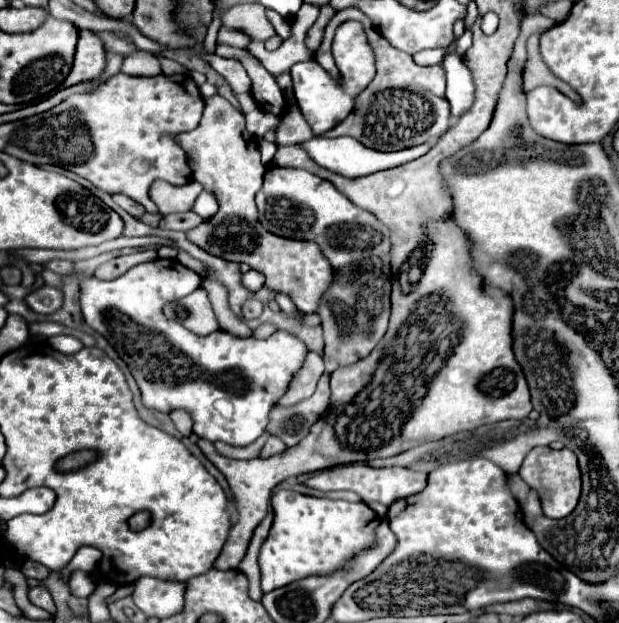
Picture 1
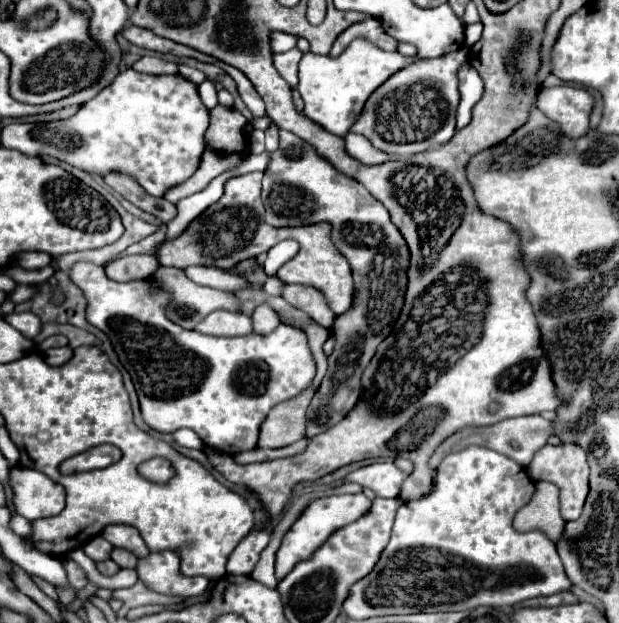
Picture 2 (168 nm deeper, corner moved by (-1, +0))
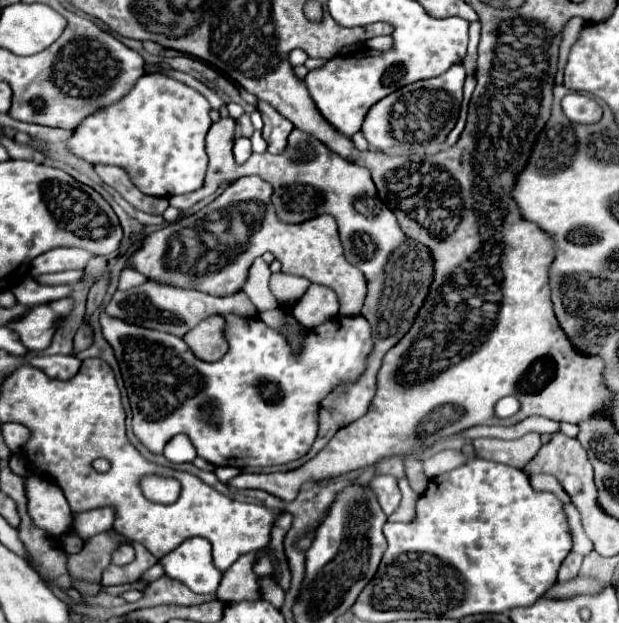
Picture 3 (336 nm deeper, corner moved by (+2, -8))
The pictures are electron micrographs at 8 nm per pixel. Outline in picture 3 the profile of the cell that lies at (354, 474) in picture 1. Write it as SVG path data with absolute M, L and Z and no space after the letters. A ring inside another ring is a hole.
M375 476L371 480L371 488L377 492L377 498L379 498L383 512L387 516L391 516L401 502L401 492L397 486L397 480L393 476Z

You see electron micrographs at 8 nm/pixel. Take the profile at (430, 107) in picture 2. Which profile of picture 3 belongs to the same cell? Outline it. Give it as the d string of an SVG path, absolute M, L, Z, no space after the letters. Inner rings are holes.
M463 64L451 66L445 74L413 82L411 86L403 86L399 92L389 94L383 102L377 102L365 122L361 132L365 134L371 150L383 150L389 154L435 154L443 148L447 134L453 130L461 100L463 100L463 82L465 82L465 68Z

